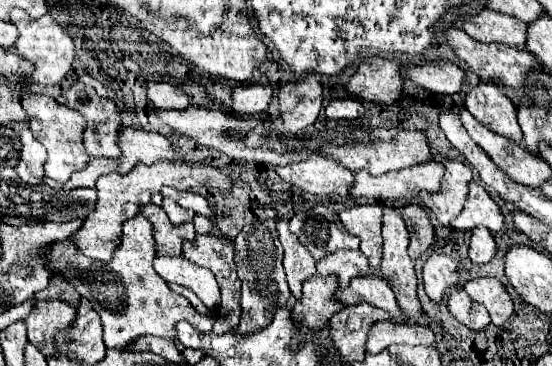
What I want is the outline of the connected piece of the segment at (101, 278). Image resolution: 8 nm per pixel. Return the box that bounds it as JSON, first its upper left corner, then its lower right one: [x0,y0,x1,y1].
[45,215,213,349]

